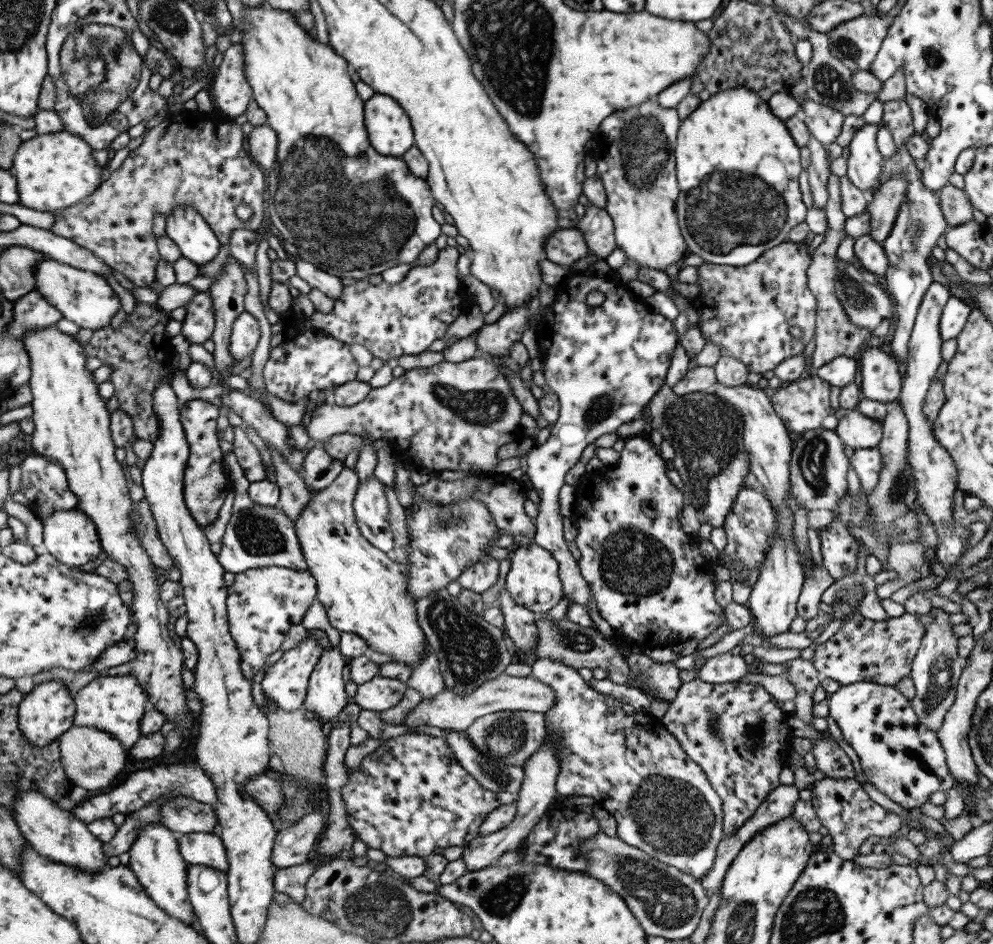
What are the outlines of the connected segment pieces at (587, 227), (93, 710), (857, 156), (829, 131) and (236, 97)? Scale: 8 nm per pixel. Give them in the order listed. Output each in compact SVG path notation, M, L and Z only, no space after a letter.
M589 206L574 228L582 232L590 255L604 259L615 247L614 226L611 217L603 208Z
M104 673L77 691L74 700L77 710L74 724L95 726L114 734L126 746L126 751L131 756L138 740L144 736L142 720L146 706L150 703L149 693L135 675L110 676Z
M865 124L853 134L846 159L846 177L853 186L863 192L874 192L881 186L878 182L883 157L875 146L875 133L881 124Z
M808 98L800 100L799 109L802 110L799 114L802 122L816 141L824 147L835 142L835 138L841 132L844 118L838 110L813 102Z
M232 43L222 54L209 93L223 114L236 117L244 114L247 103L252 99L251 87L243 74L241 45Z

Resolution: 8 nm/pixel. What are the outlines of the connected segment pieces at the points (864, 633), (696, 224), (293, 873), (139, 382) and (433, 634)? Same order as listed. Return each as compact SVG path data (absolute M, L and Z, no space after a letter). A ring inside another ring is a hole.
M855 613L824 643L814 648L811 664L823 677L832 678L840 686L853 682L872 682L894 686L910 674L910 664L924 633L919 616L908 613L875 622Z
M739 87L721 90L717 94L710 95L707 100L700 101L699 106L680 122L676 134L675 148L672 150L679 191L675 199L676 219L687 252L697 254L706 263L743 266L753 262L764 250L787 241L787 232L796 224L799 224L799 222L804 222L806 215L806 206L802 201L800 188L798 187L798 176L801 172L801 166L799 165L799 149L797 148L798 146L794 143L790 134L787 133L785 126L783 126L782 120L770 111L770 106L765 100L761 99L758 94L751 92L748 88ZM717 208L725 208L725 216L719 214Z
M307 861L301 865L274 870L275 892L285 893L293 903L300 904L304 897L305 882L316 868L317 865L314 862Z
M140 302L118 328L109 325L98 330L81 328L74 336L83 345L88 358L101 358L103 365L115 368L110 380L119 402L118 409L127 411L133 418L136 437L152 443L159 440L161 430L158 412L153 408L153 393L162 378L175 378L175 367L163 353L163 346L169 340L165 336L165 328L171 319L168 312L155 304Z
M441 589L439 594L432 598L418 598L419 602L414 604L416 608L417 622L419 628L425 635L425 640L430 650L436 656L438 669L446 688L462 692L468 692L475 687L506 672L506 666L511 664L516 658L516 646L512 640L504 634L504 629L490 625L483 620L481 614L473 614L465 610L459 604L457 597L451 596L445 589Z

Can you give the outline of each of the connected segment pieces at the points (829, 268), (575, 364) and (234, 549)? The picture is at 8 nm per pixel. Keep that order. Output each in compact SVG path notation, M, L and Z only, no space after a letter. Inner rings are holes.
M828 170L828 179L826 180L826 191L828 194L824 213L827 221L827 230L823 234L823 240L814 248L810 256L810 263L806 270L807 288L816 300L816 319L813 326L813 340L815 348L811 352L811 367L814 370L827 364L837 358L837 356L847 356L852 358L858 352L861 354L863 348L867 345L872 332L867 328L855 327L853 323L849 323L847 316L842 312L839 301L834 293L834 270L836 269L836 248L839 246L840 240L844 237L844 220L845 215L840 209L840 192L838 177Z
M570 273L569 278L564 281L562 285L559 285L554 290L554 297L551 304L543 307L539 310L539 322L533 327L534 335L536 336L536 349L539 351L539 355L541 355L541 359L543 359L543 378L545 379L544 388L546 391L550 393L555 393L557 395L557 401L559 404L558 417L554 422L553 427L550 429L550 435L542 444L534 444L532 448L530 448L526 452L527 456L527 471L526 475L529 478L532 488L537 492L537 496L539 496L539 502L537 504L537 516L533 519L536 529L534 532L534 536L530 539L531 542L538 544L541 548L548 550L551 553L551 556L557 561L558 564L558 575L562 584L562 592L565 593L573 604L577 604L577 606L583 606L586 611L588 611L588 601L589 598L589 586L585 582L585 579L580 575L578 564L575 562L573 557L571 557L571 553L567 549L567 545L565 545L565 541L563 540L563 535L561 532L561 519L558 503L558 492L560 488L565 484L563 483L564 476L566 472L578 461L581 456L581 452L583 452L583 448L587 446L587 444L591 444L594 442L596 438L599 438L601 434L609 434L610 432L616 432L617 428L621 426L621 424L625 422L629 422L631 420L639 419L642 416L645 416L645 411L647 404L653 398L653 395L663 387L665 374L667 373L667 368L669 367L669 360L671 359L671 355L673 355L673 350L675 346L678 344L677 332L675 332L675 326L673 326L673 322L667 318L664 318L662 315L658 313L654 313L651 308L645 303L644 299L639 299L637 296L629 295L629 290L625 287L626 282L621 282L615 276L610 276L608 278L602 279L596 276L587 276L587 274L583 274L583 276L574 276L574 273ZM596 290L597 292L601 292L604 294L604 301L595 307L590 307L585 303L585 296L589 294L589 292L593 292Z
M232 450L225 453L223 458L225 467L227 470L231 470L234 491L231 515L222 534L218 553L223 570L226 570L231 577L245 570L263 566L284 566L291 570L305 570L306 562L301 552L294 522L283 513L278 512L275 507L253 503L247 491L250 482L243 477L241 467Z

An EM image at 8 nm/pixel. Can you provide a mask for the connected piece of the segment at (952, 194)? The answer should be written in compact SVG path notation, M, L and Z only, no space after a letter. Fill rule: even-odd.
M947 183L939 189L937 194L939 194L939 206L943 218L949 227L957 226L972 219L972 206L963 190Z

